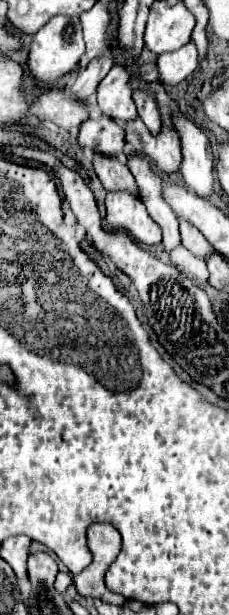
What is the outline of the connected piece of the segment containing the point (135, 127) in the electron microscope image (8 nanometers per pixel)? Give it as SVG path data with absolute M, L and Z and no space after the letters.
M140 117L132 119L132 123L126 123L126 143L130 143L140 155L152 157L156 167L164 173L174 173L180 169L182 149L178 133L168 131L164 125L158 135L152 135Z

